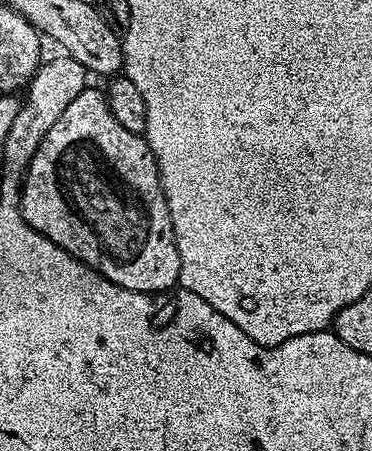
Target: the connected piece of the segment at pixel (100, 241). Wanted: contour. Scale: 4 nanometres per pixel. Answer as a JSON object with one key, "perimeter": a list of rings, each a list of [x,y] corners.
{"perimeter":[[[86,86],[79,94],[79,98],[75,98],[75,102],[71,102],[71,106],[67,106],[67,110],[63,110],[63,114],[59,114],[55,126],[51,126],[51,130],[47,130],[47,134],[39,142],[39,150],[35,150],[35,158],[31,158],[29,168],[23,174],[19,207],[22,221],[28,224],[32,231],[43,234],[51,242],[55,242],[55,246],[67,250],[67,254],[71,254],[77,260],[82,260],[88,268],[94,268],[100,276],[106,276],[111,282],[132,292],[168,292],[178,287],[181,259],[179,250],[175,246],[171,214],[167,210],[167,198],[163,194],[157,163],[144,135],[140,132],[126,130],[115,119],[115,114],[111,114],[111,106],[107,106],[107,98],[100,87]]]}

